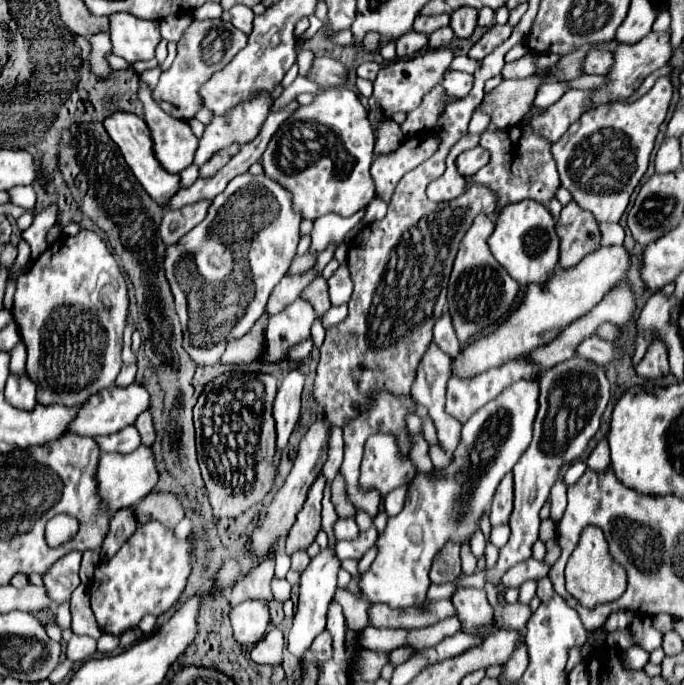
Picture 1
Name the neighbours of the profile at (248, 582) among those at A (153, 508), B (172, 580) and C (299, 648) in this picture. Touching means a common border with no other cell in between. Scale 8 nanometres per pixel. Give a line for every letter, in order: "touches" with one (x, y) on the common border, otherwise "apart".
A: apart
B: apart
C: apart

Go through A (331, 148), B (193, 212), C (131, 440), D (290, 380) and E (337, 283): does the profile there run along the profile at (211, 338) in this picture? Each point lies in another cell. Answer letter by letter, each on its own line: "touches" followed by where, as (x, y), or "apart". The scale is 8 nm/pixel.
A: touches (286, 192)
B: touches (192, 227)
C: apart
D: apart
E: apart

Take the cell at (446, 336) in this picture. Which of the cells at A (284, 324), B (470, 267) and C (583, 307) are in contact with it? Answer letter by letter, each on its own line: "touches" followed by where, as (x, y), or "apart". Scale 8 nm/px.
A: apart
B: touches (454, 329)
C: touches (459, 354)

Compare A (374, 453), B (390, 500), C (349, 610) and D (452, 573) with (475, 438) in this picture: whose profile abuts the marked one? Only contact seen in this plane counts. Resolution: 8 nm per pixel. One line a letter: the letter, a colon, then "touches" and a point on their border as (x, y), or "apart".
A: touches (412, 478)
B: touches (403, 503)
C: touches (366, 598)
D: touches (437, 554)

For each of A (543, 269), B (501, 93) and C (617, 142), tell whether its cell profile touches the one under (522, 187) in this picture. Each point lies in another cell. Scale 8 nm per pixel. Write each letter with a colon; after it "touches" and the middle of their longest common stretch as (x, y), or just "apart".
A: touches (522, 201)
B: touches (518, 121)
C: touches (556, 165)

